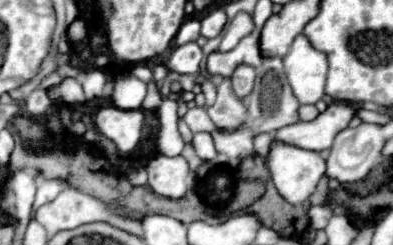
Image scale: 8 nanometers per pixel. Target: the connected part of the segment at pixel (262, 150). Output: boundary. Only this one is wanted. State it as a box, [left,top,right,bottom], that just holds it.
[255,134,273,156]

